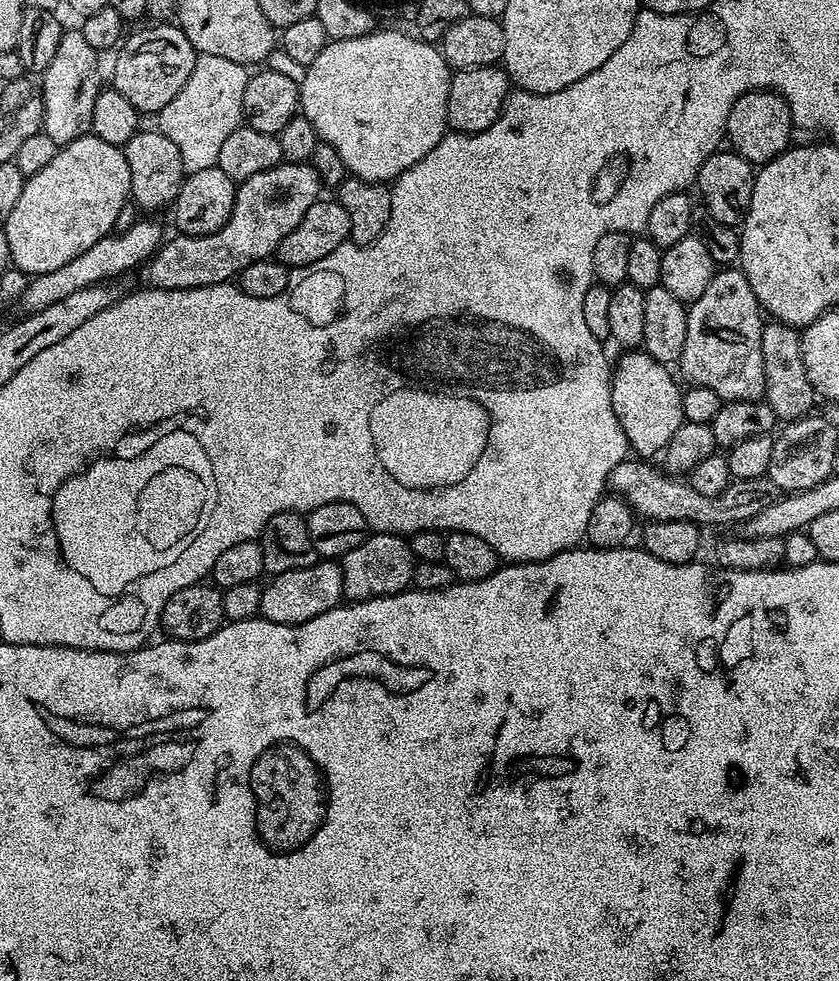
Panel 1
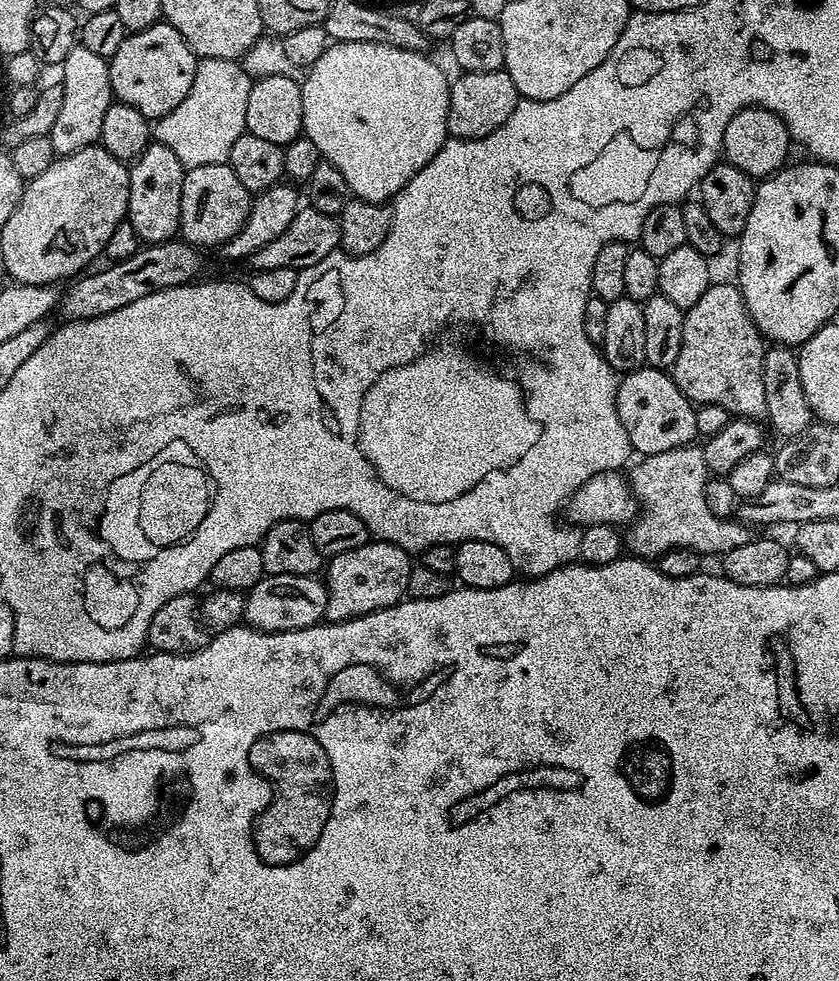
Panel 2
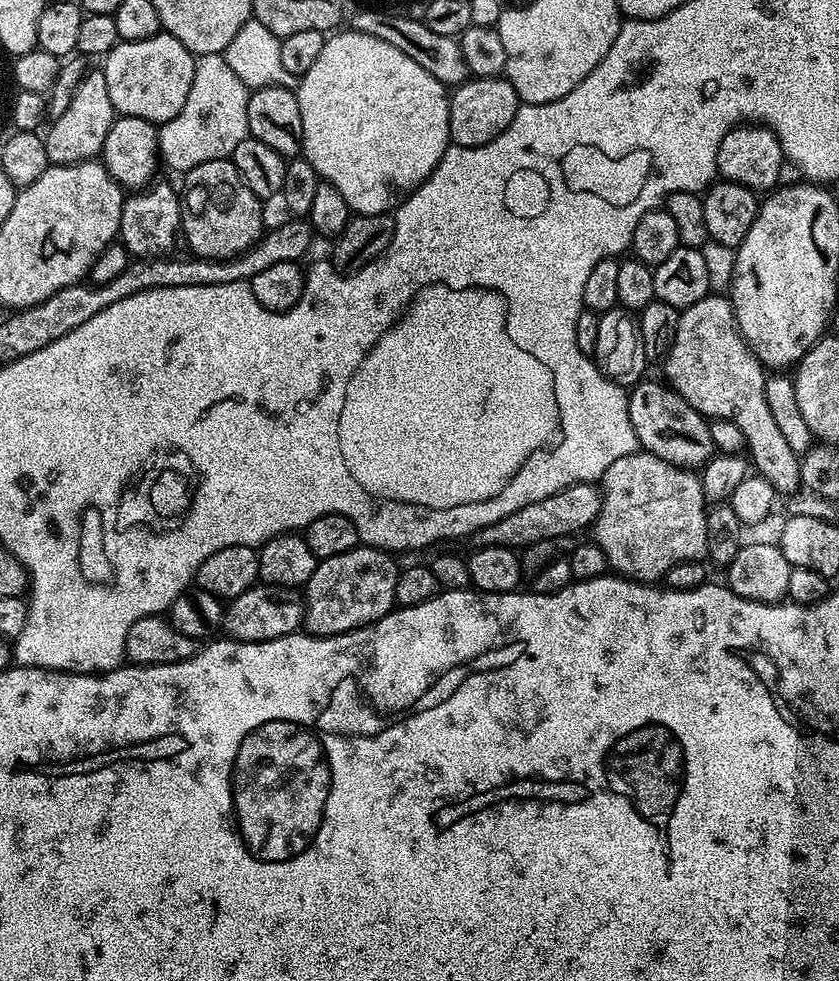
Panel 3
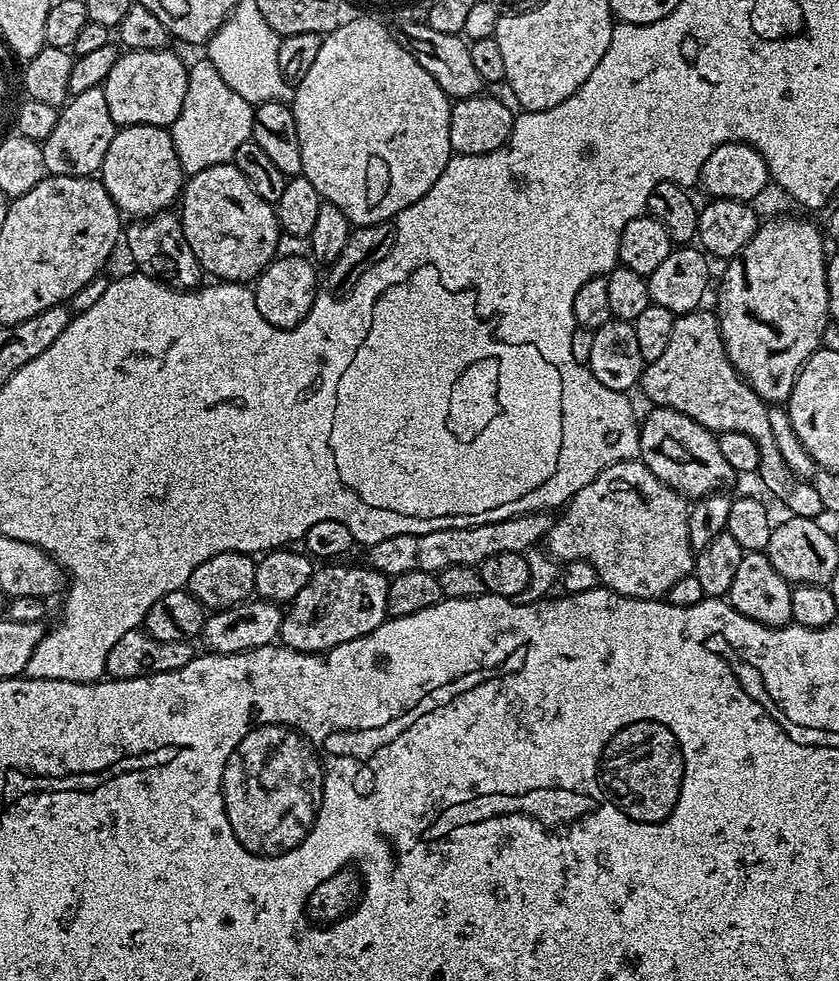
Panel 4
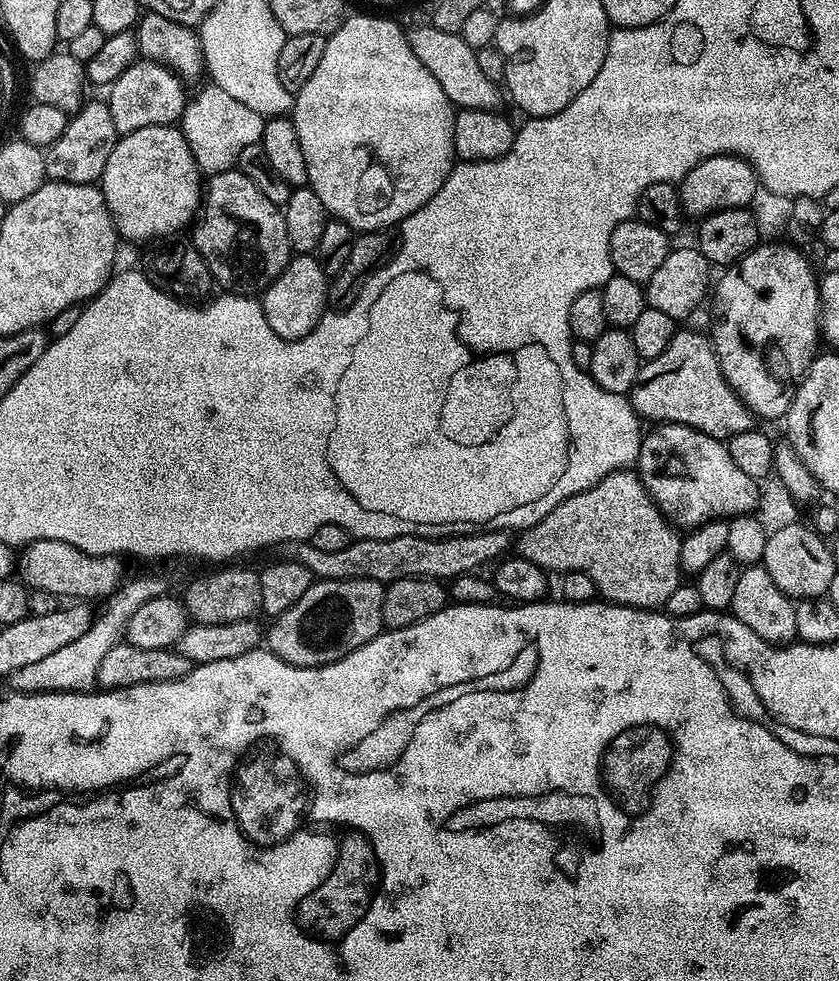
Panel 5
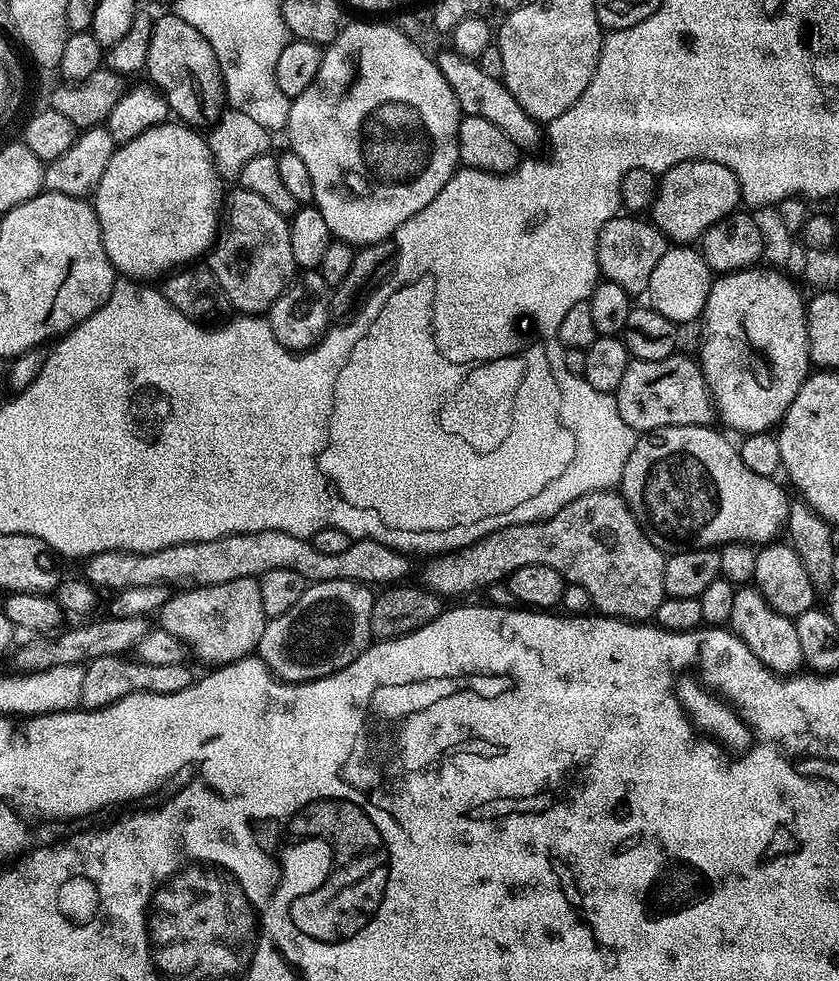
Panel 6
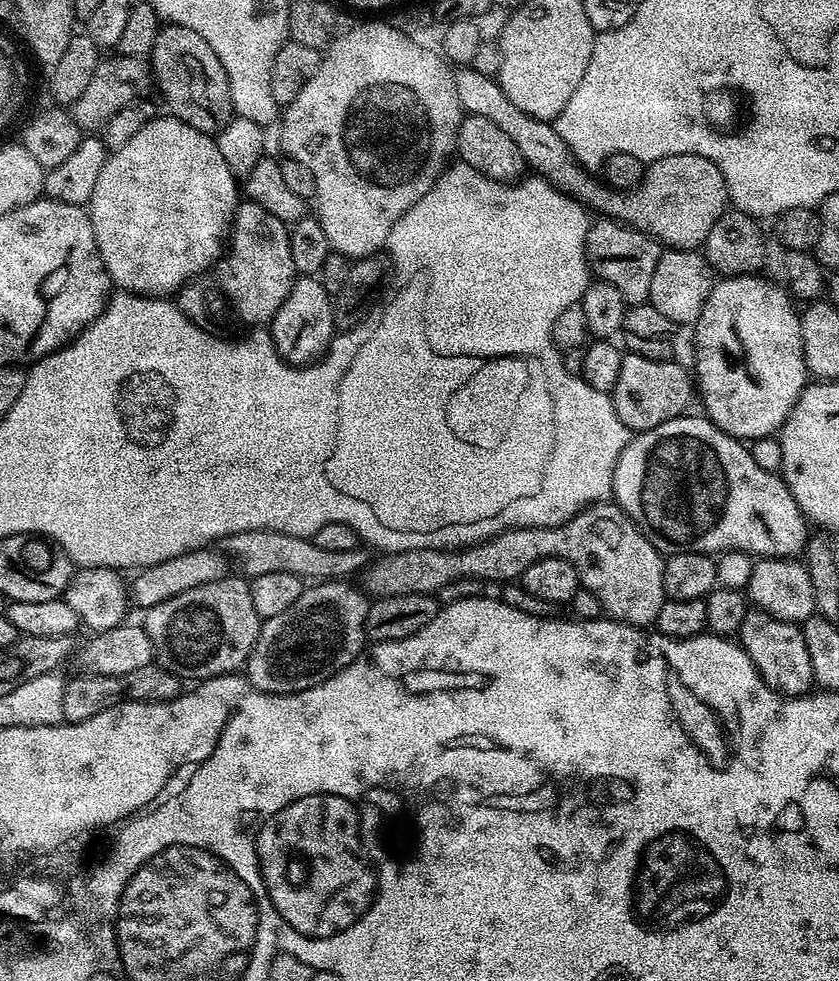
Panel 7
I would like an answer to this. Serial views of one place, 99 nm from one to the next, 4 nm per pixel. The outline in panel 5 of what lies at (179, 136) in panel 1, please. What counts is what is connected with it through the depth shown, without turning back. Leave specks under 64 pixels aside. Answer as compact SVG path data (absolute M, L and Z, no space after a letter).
M205 83L206 86L196 97L189 99L184 106L184 115L178 121L178 127L184 133L186 142L196 159L201 173L213 174L230 171L237 167L237 160L246 146L261 143L265 117L254 114L242 102L236 101L226 90L217 84Z

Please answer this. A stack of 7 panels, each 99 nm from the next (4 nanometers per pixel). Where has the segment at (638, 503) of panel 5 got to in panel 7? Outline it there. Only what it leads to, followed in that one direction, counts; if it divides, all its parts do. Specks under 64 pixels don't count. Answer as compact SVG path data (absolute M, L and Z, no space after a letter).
M601 502L599 504L589 504L580 509L576 515L572 516L566 522L555 524L552 528L509 528L506 532L500 532L496 536L489 536L486 540L481 540L479 544L469 544L459 550L445 550L442 548L409 548L407 550L397 551L395 554L388 554L381 564L376 565L372 573L371 570L367 573L368 580L372 583L372 588L376 591L377 597L382 596L397 596L398 594L422 594L427 592L429 594L440 594L443 588L448 588L451 584L456 584L459 580L508 580L504 582L519 581L520 576L526 570L526 566L534 566L534 562L539 560L546 560L550 558L565 560L576 572L576 578L579 587L590 590L590 594L594 594L594 598L600 603L601 609L611 619L620 620L623 624L635 624L637 626L652 626L655 625L658 618L658 610L662 610L664 601L666 599L664 594L664 587L662 586L662 574L664 573L665 557L646 537L637 530L631 518L629 518L620 505L615 502Z

